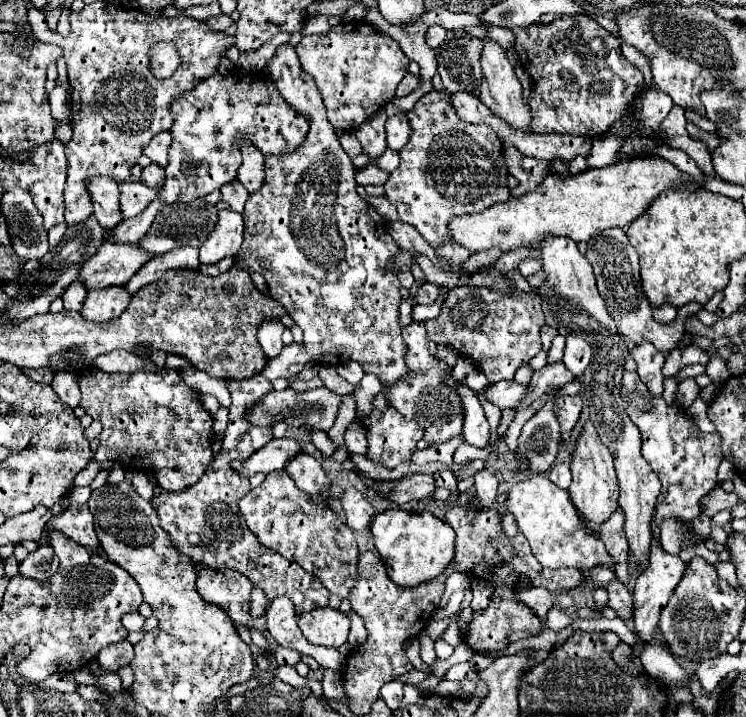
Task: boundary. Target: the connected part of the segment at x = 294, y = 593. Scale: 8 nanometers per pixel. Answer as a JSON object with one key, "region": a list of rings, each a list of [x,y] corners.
{"region":[[[254,375],[242,381],[226,381],[226,387],[230,391],[232,405],[222,449],[218,455],[214,455],[206,467],[206,473],[196,485],[182,491],[166,491],[160,485],[154,487],[152,507],[158,513],[160,527],[170,535],[172,545],[178,549],[178,553],[194,563],[196,571],[202,567],[216,571],[234,569],[246,575],[254,587],[260,587],[268,601],[274,601],[276,597],[288,597],[294,603],[296,613],[328,607],[330,593],[324,589],[318,577],[304,571],[298,563],[288,561],[276,551],[264,547],[258,537],[246,529],[242,513],[238,513],[238,501],[250,491],[248,477],[242,477],[238,469],[252,453],[260,451],[272,439],[272,429],[254,427],[246,421],[246,409],[252,407],[258,397],[264,397],[268,391],[272,391],[272,383],[262,375]]]}

